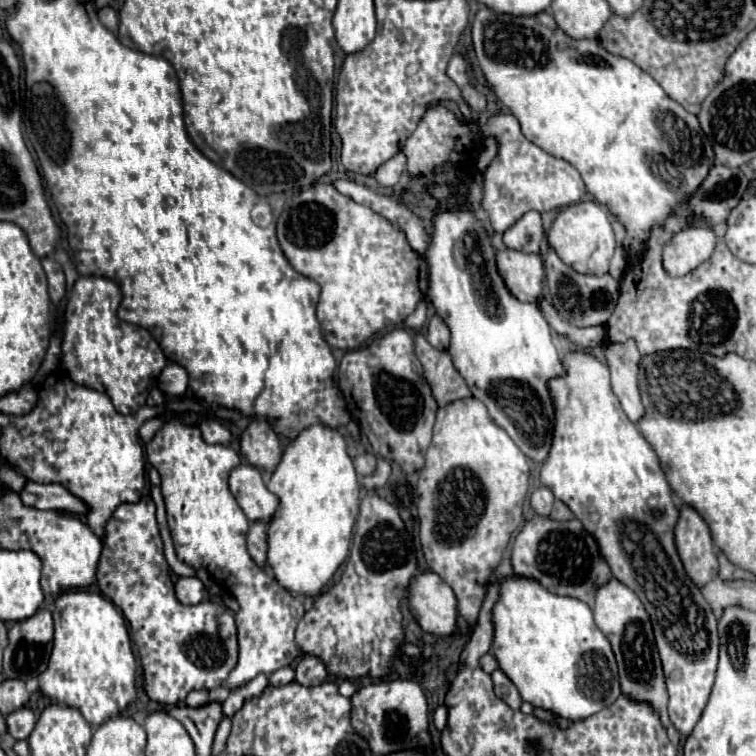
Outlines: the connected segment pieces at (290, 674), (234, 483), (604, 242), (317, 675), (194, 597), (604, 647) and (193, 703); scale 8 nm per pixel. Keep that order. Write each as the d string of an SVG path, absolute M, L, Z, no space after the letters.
M281 667L281 669L277 669L275 673L269 675L269 683L271 683L273 687L287 685L287 683L291 683L293 679L295 679L295 671L293 671L291 667Z
M239 463L231 469L229 491L249 521L269 521L279 505L277 497L267 491L261 473L249 463Z
M581 201L565 207L553 221L547 233L547 241L563 259L563 263L571 265L577 273L583 275L605 275L615 253L615 233L611 221L607 217L607 211L595 201Z
M305 657L299 661L297 665L297 681L311 687L311 685L319 685L321 681L325 681L325 675L321 673L323 665L319 659L315 657Z
M181 577L175 583L175 595L183 605L197 605L205 599L207 591L201 579L197 577Z
M513 577L513 579L507 579L501 583L501 595L499 595L499 601L495 605L495 641L493 641L493 655L499 663L499 669L513 681L513 685L517 687L519 695L523 701L531 703L533 707L539 707L543 711L549 711L553 715L559 715L559 717L565 717L567 721L575 723L575 721L583 721L587 719L589 715L595 715L597 711L613 705L621 693L619 689L619 677L617 677L617 665L615 665L615 657L613 657L613 651L611 651L611 645L607 641L607 637L597 629L595 621L593 621L593 613L587 605L583 605L583 601L575 601L573 597L555 597L553 593L547 593L547 589L543 589L537 581L531 581L531 579L523 579L523 577Z
M191 691L185 699L189 707L203 707L209 703L209 691Z

